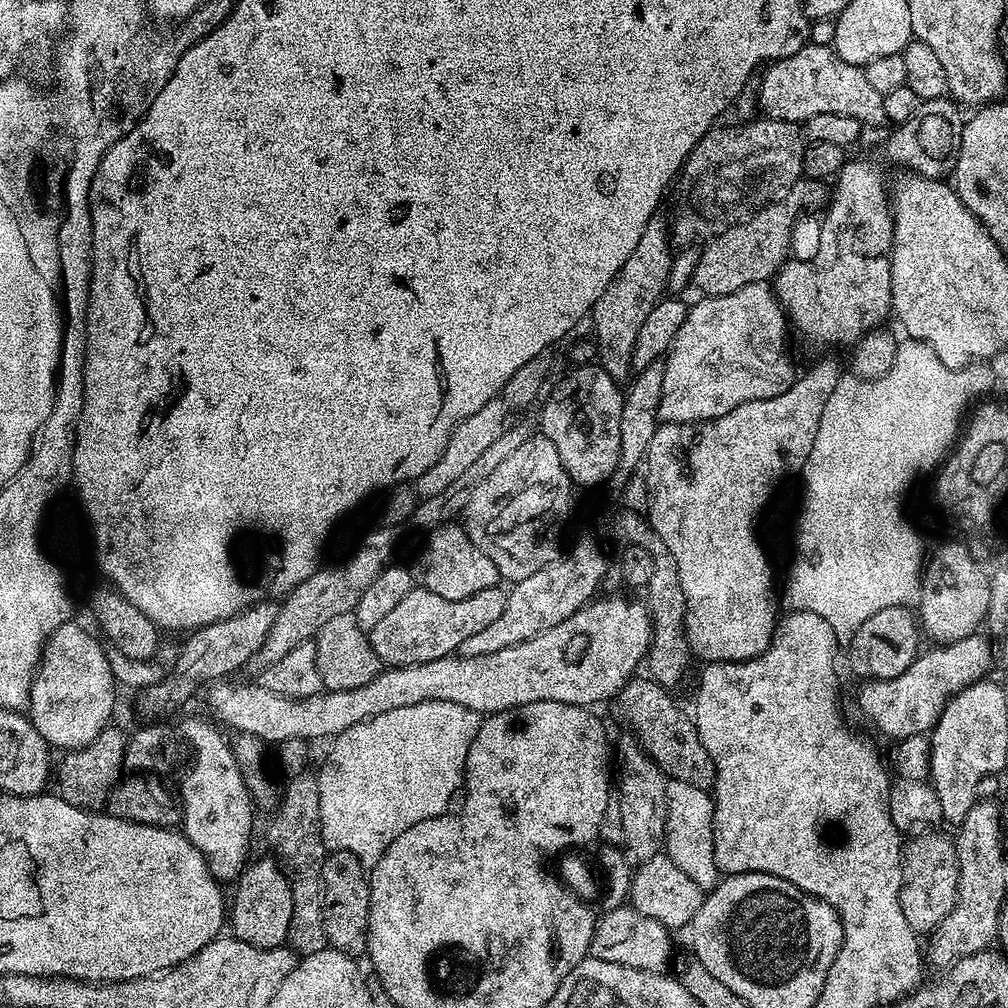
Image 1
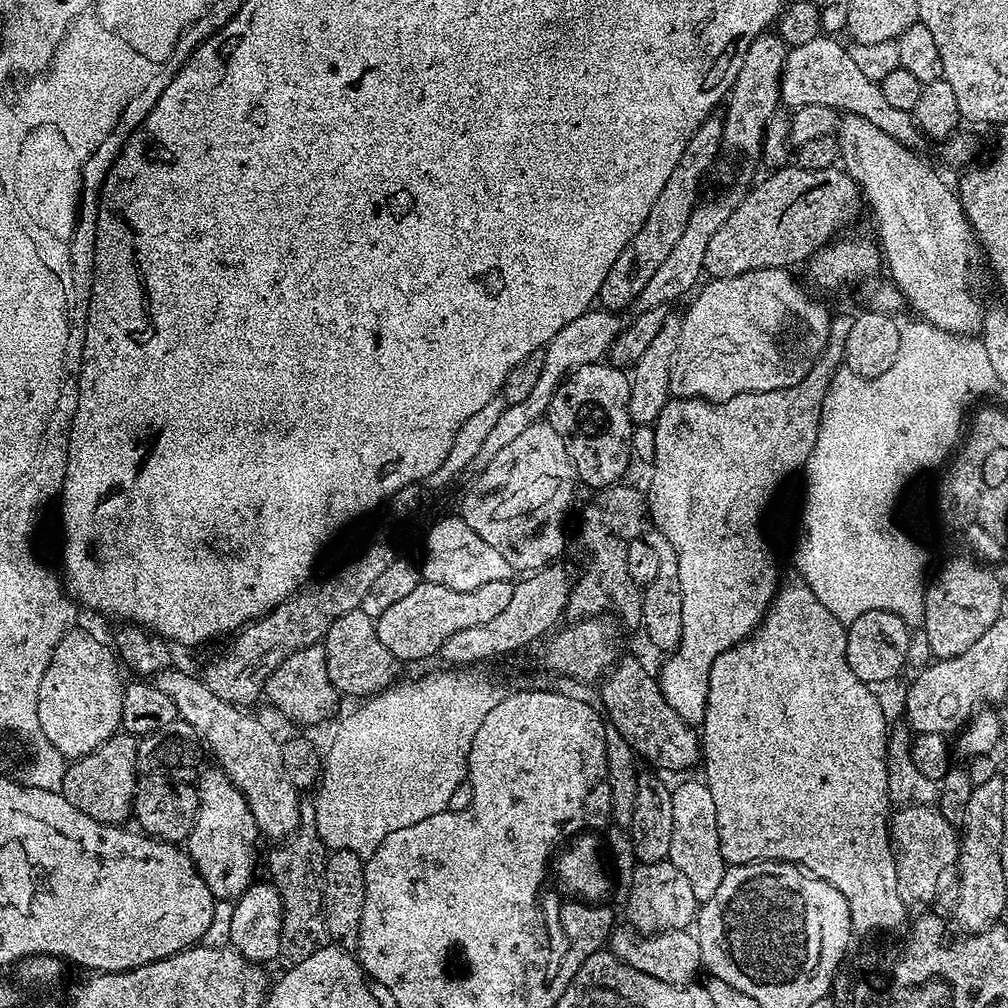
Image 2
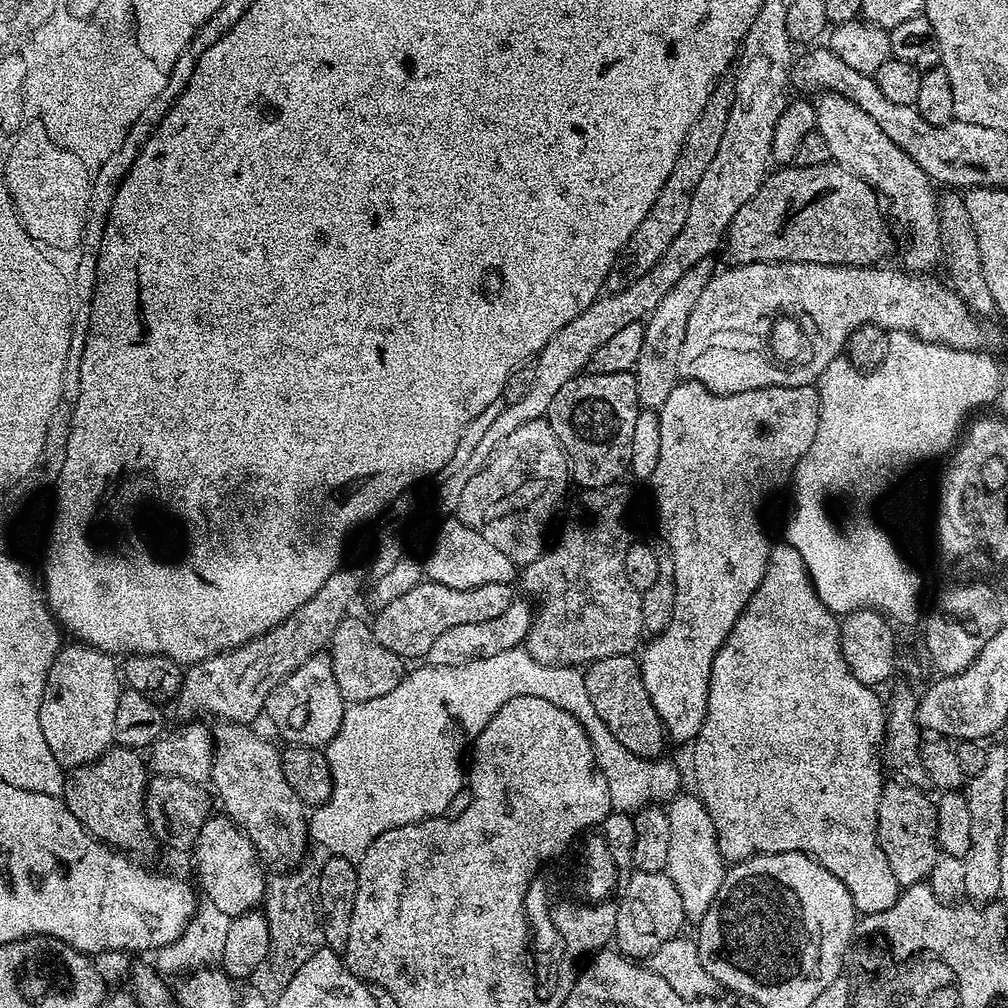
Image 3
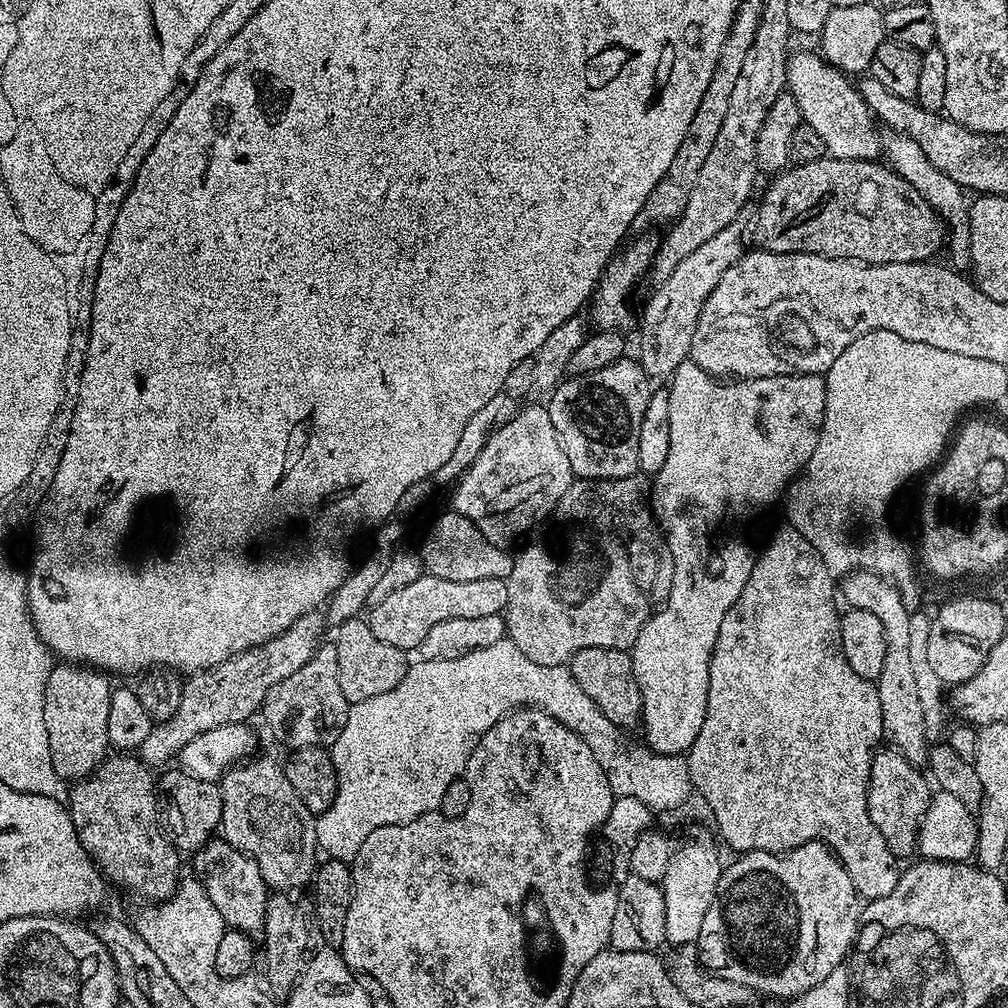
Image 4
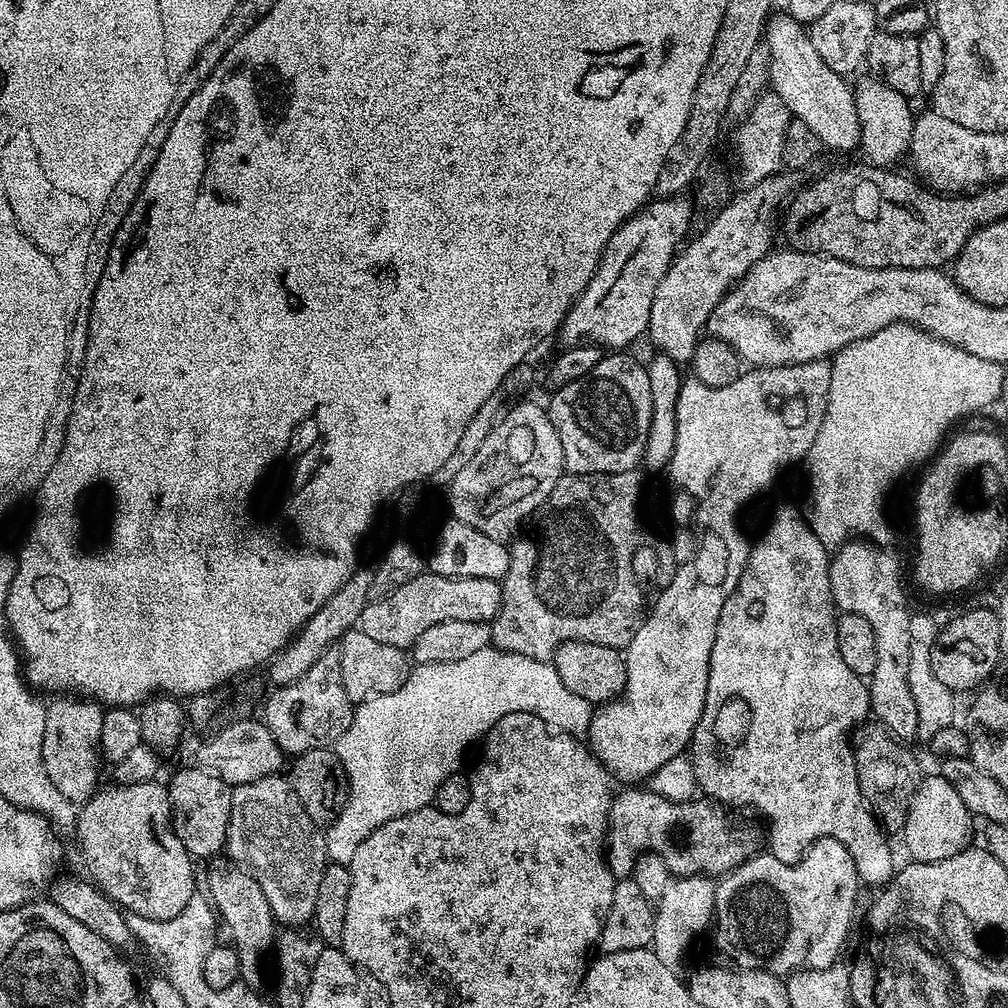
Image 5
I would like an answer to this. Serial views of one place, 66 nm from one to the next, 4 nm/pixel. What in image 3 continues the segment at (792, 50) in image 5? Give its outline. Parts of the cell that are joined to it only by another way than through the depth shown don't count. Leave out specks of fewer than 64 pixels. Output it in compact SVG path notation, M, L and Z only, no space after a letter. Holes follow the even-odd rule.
M820 92L815 97L816 131L826 138L835 163L858 174L886 201L886 212L891 223L908 235L908 249L904 252L903 267L917 274L927 273L936 263L941 263L944 246L940 238L940 209L938 192L933 181L918 166L910 154L906 154L850 98L837 92Z

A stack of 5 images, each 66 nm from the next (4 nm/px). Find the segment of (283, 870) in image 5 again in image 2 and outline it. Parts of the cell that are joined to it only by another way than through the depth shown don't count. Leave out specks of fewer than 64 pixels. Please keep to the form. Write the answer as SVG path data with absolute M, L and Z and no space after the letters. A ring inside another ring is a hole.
M187 671L182 676L160 676L160 690L172 698L176 704L176 715L187 722L198 733L199 739L208 743L212 756L217 760L219 771L225 772L228 780L244 795L250 814L254 814L257 833L261 837L269 836L272 842L279 842L289 836L300 823L300 801L298 789L286 778L286 770L282 770L281 741L260 720L255 720L248 710L223 701L212 693L203 681L196 680Z

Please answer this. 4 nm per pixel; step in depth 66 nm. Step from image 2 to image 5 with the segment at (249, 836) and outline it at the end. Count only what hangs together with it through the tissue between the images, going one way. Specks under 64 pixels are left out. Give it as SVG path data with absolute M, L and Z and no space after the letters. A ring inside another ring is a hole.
M216 858L207 865L208 892L217 917L228 923L228 932L232 935L231 943L238 954L240 980L249 987L260 990L264 984L264 967L269 967L270 957L278 935L278 925L272 916L270 902L266 902L266 894L262 894L262 886L239 864L227 858Z

